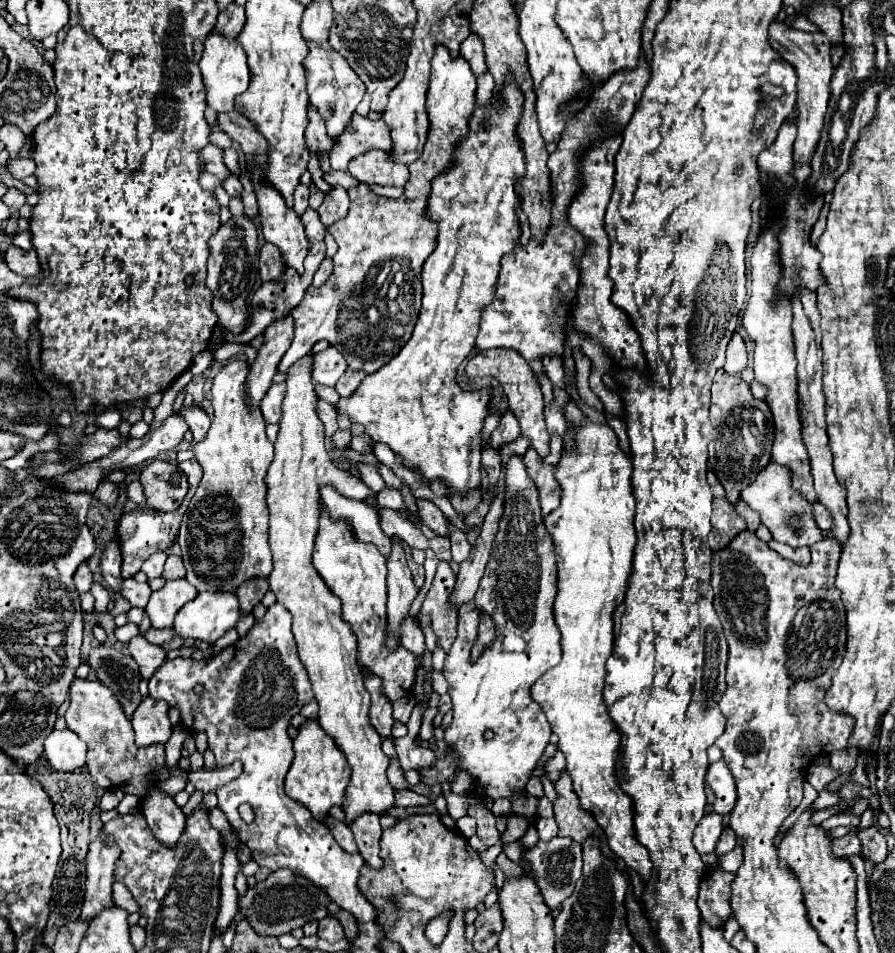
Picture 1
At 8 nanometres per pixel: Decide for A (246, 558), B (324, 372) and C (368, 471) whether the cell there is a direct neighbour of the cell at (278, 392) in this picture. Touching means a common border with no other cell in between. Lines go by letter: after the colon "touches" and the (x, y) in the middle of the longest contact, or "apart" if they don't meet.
A: touches (262, 414)
B: apart
C: apart

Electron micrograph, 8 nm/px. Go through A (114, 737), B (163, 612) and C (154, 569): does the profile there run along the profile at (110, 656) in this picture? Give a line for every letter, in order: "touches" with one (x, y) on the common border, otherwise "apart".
A: touches (114, 697)
B: apart
C: apart

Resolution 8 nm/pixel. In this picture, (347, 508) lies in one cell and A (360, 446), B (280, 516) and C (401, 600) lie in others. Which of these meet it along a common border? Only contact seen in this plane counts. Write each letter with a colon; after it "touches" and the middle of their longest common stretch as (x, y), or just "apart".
A: apart
B: touches (339, 492)
C: touches (390, 547)

